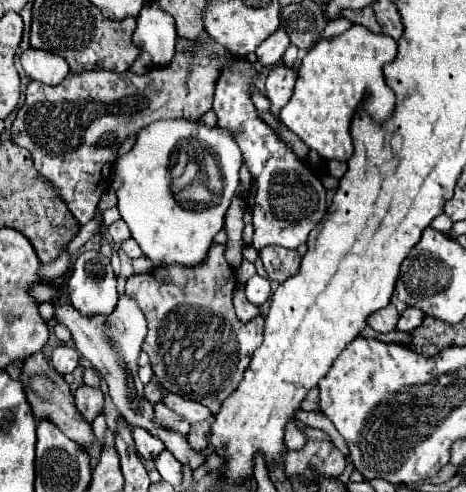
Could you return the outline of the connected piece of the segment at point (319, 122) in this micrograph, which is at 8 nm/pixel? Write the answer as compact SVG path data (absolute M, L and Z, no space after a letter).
M353 25L333 39L321 39L301 63L293 95L279 111L281 123L323 159L347 161L353 155L349 127L355 111L363 107L373 121L381 123L395 109L395 93L383 79L383 65L393 61L395 53L397 43L391 37L375 35L363 25Z

